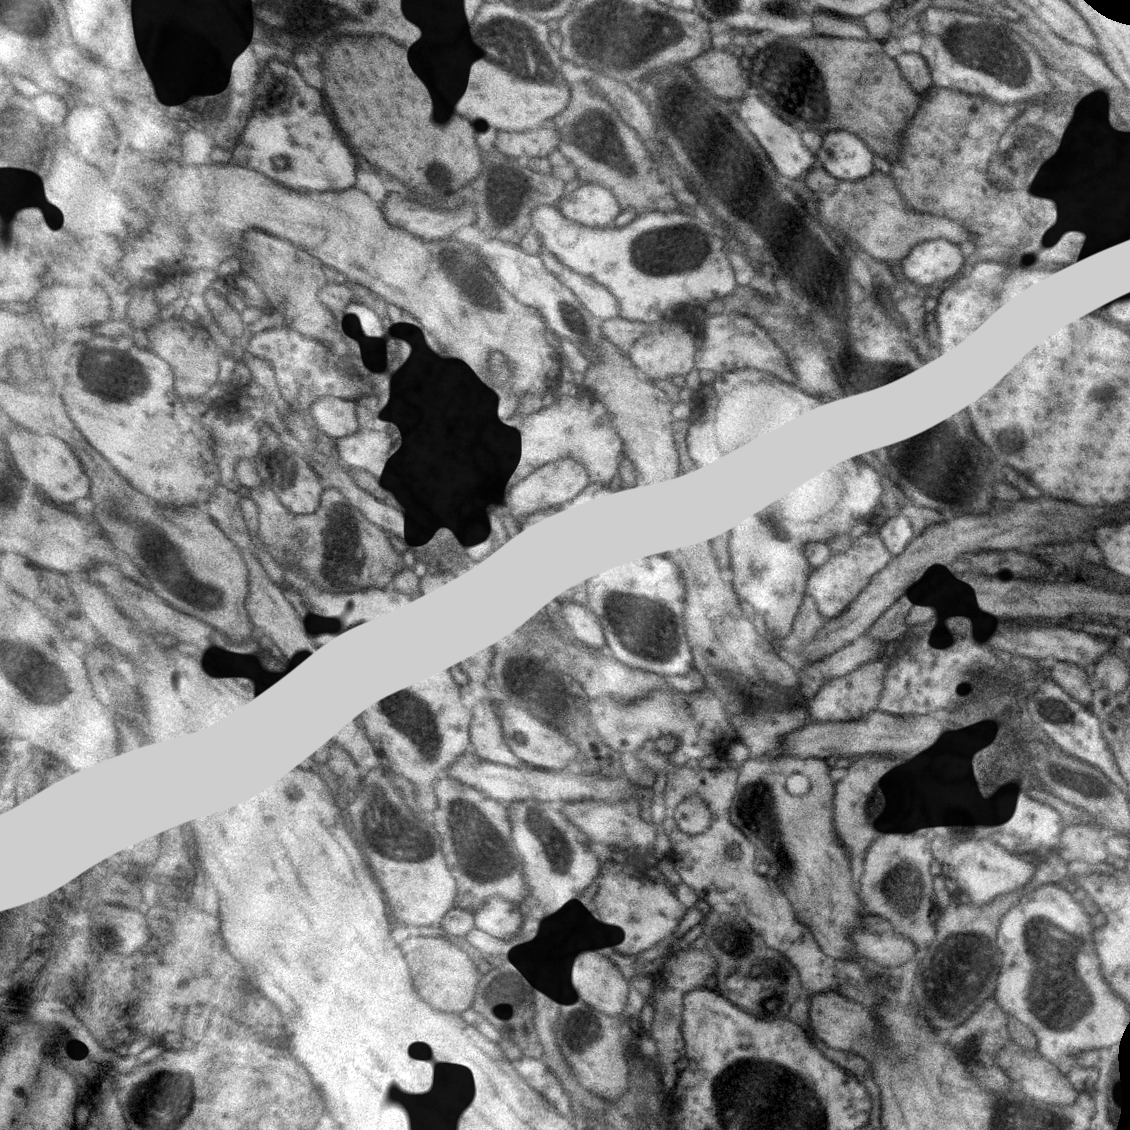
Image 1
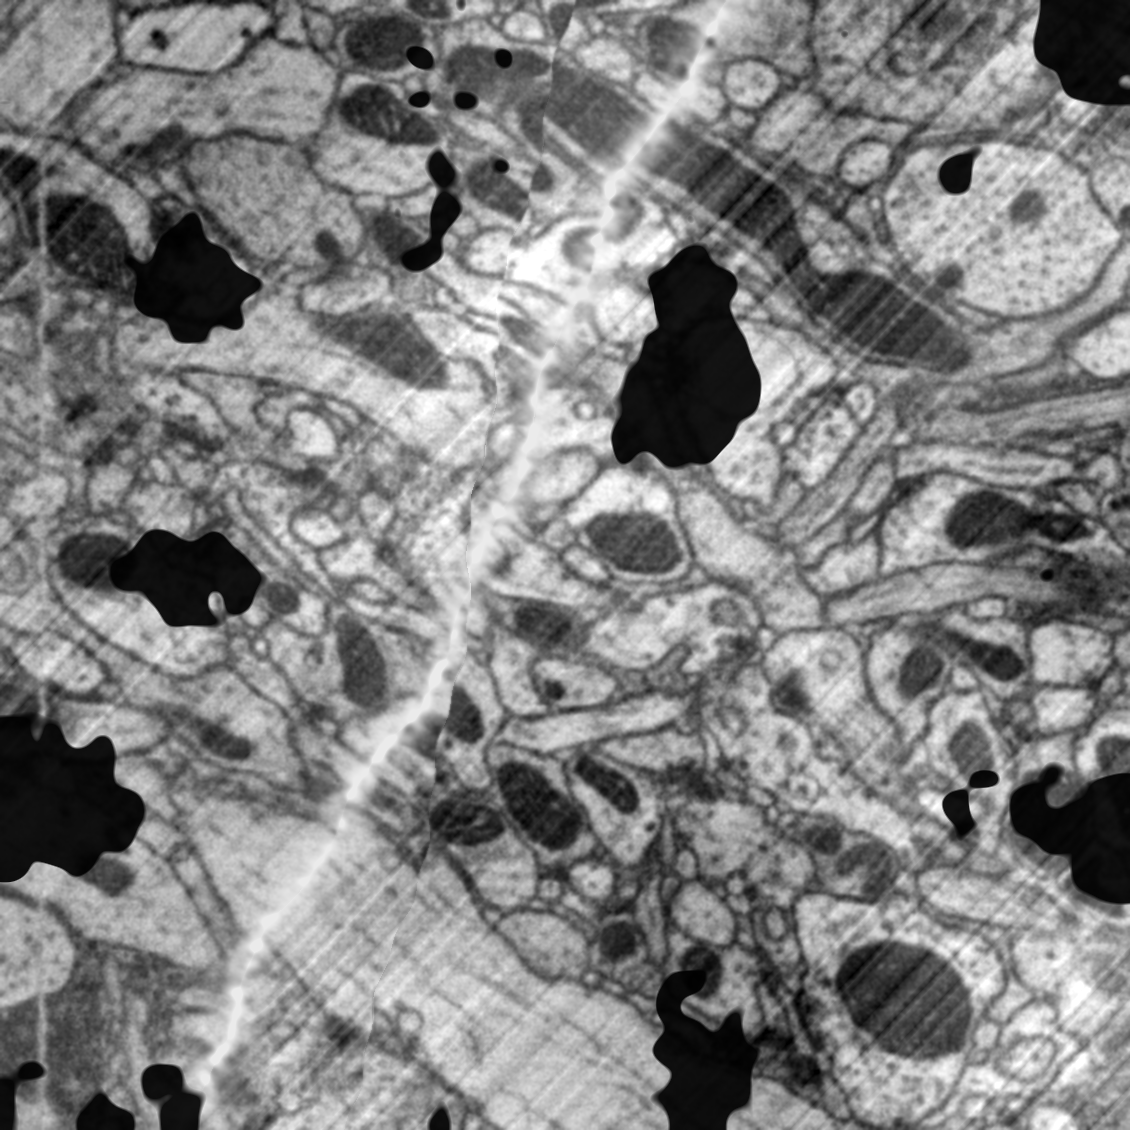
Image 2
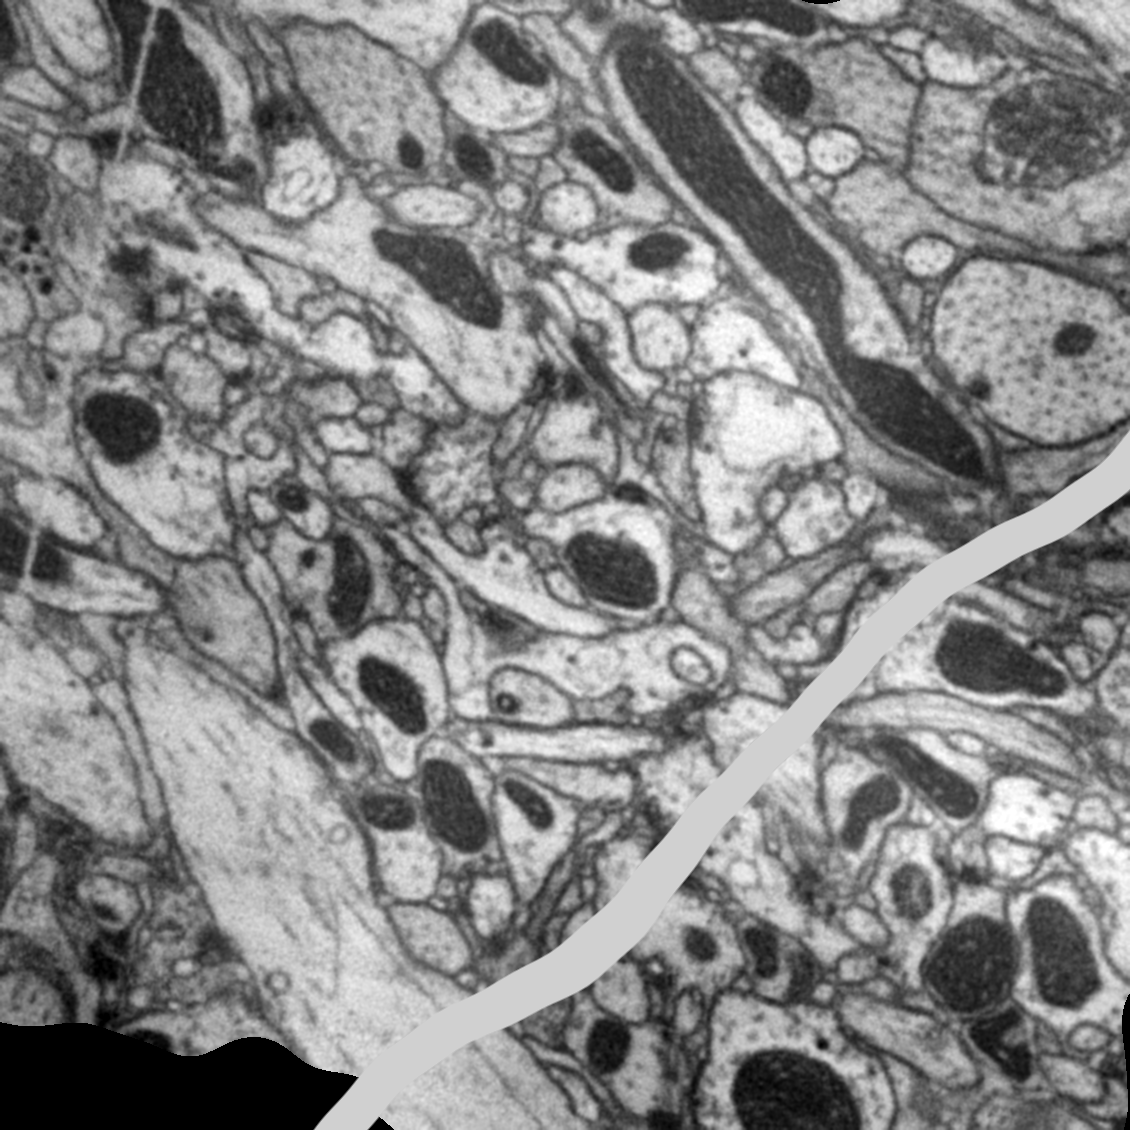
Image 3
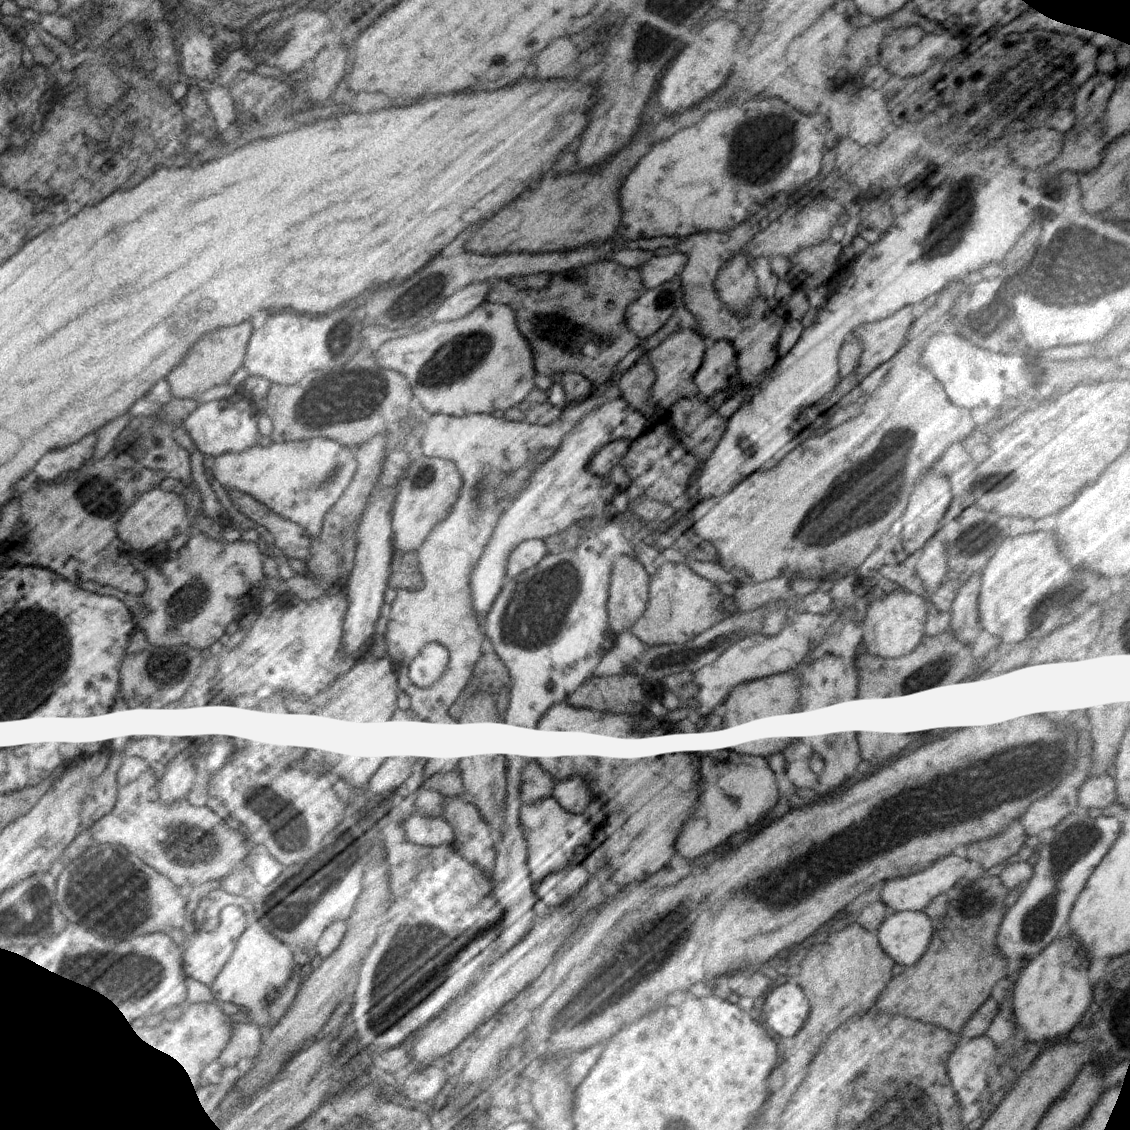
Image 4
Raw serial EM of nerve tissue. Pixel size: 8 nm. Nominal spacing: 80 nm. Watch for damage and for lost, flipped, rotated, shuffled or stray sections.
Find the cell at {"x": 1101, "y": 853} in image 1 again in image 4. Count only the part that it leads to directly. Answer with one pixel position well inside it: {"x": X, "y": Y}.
{"x": 246, "y": 1040}

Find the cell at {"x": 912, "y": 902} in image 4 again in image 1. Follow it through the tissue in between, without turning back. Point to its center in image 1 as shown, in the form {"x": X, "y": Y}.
{"x": 781, "y": 141}

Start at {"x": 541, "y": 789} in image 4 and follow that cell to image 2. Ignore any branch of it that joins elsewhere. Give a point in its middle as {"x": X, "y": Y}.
{"x": 791, "y": 494}

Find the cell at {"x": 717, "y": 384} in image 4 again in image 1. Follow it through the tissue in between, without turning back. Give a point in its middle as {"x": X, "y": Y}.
{"x": 338, "y": 418}

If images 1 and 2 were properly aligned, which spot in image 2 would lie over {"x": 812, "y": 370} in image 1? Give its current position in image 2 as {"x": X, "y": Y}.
{"x": 777, "y": 302}

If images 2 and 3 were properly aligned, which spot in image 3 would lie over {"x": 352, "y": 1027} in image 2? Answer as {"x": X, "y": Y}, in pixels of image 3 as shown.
{"x": 237, "y": 942}

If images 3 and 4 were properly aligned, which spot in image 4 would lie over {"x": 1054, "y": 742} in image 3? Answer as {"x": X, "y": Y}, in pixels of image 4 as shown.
{"x": 317, "y": 1020}

